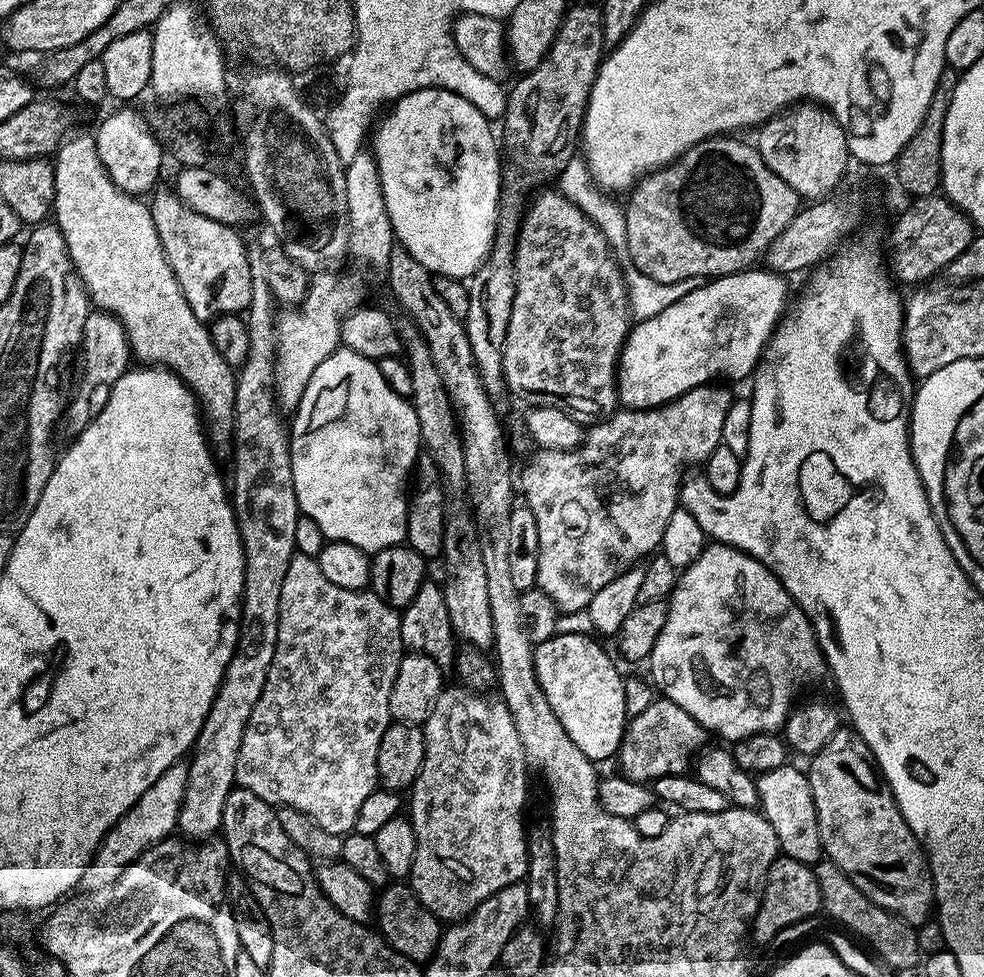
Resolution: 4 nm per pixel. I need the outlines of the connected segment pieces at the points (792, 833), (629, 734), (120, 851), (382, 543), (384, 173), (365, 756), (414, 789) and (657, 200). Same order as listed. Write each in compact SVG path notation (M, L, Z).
M786 763L778 766L778 770L762 772L756 776L756 789L760 795L758 808L764 813L766 822L774 826L774 834L780 843L781 853L812 866L822 856L818 810L814 806L814 794L810 790L807 775L801 769L799 772L792 767L791 763Z
M656 698L653 704L648 704L640 713L633 715L627 721L624 730L624 741L618 749L618 760L620 756L619 771L627 776L629 780L639 780L641 782L655 782L660 776L671 776L680 774L689 767L690 761L705 747L706 730L697 720L690 718L684 708L679 708L674 702L663 698Z
M187 763L170 766L170 770L166 770L166 774L162 774L162 778L158 778L158 782L154 782L154 786L150 786L150 790L146 790L135 806L108 831L108 837L101 842L99 852L84 873L83 883L95 890L103 889L118 879L124 867L134 863L147 848L154 847L159 840L169 839L178 828L178 814L187 781Z
M340 346L330 354L321 365L314 370L309 384L302 394L299 406L294 409L293 420L290 420L290 447L292 449L292 477L294 478L294 494L303 515L314 518L318 526L323 530L328 540L341 540L358 546L363 552L375 554L384 548L392 548L396 544L404 544L408 539L408 506L410 503L410 487L408 488L408 475L413 475L418 464L418 457L422 452L420 443L420 423L414 414L411 403L405 397L394 394L382 378L379 363L354 350Z
M427 88L426 90L418 90L411 92L395 101L387 109L388 117L379 124L375 129L376 132L376 148L374 147L374 159L378 166L378 174L382 182L382 194L386 202L386 214L390 214L390 222L392 223L392 235L398 241L399 247L404 248L410 254L414 254L414 258L418 258L418 262L422 262L422 266L426 266L429 272L438 276L454 276L457 278L470 278L480 269L482 262L488 256L489 250L492 249L492 239L496 233L496 214L500 207L500 197L502 195L502 184L500 188L500 168L496 164L492 164L492 136L488 132L484 132L485 125L471 124L470 121L464 120L464 111L466 105L464 100L457 94L445 88Z
M297 552L290 558L282 602L278 606L278 642L262 698L250 714L242 746L238 749L236 782L258 794L262 802L302 810L322 830L344 836L356 827L362 802L378 787L378 742L393 723L390 690L406 649L400 637L400 612L371 590L342 590L326 582L315 556Z
M463 686L445 687L432 707L430 718L425 720L424 730L424 761L422 770L418 774L415 784L410 789L412 795L412 813L410 819L412 828L416 831L416 853L414 854L414 866L410 877L410 887L417 900L428 907L441 921L456 922L474 911L476 907L493 896L498 890L502 890L508 884L521 883L528 874L528 837L526 835L526 823L524 824L524 807L528 804L528 772L530 765L524 756L522 741L515 730L514 720L510 710L500 698L495 700L487 695L474 692L471 688Z
M735 135L727 136L711 136L709 140L703 140L694 145L690 150L686 150L673 163L666 168L659 168L656 172L649 172L637 183L636 187L631 189L630 195L627 197L628 208L623 209L626 218L626 226L624 227L624 242L626 245L626 253L630 259L631 267L638 269L642 274L646 274L646 278L654 278L654 282L662 282L663 284L677 284L686 278L715 278L718 276L729 276L735 272L743 272L751 269L752 264L763 261L764 254L768 247L774 242L774 238L778 238L778 234L782 234L782 230L786 230L786 226L790 226L790 222L800 211L802 207L802 197L790 186L786 186L786 182L782 182L782 178L778 178L778 174L774 174L774 170L770 170L770 166L766 166L766 162L762 162L759 150L756 149L755 143L744 140L736 140Z

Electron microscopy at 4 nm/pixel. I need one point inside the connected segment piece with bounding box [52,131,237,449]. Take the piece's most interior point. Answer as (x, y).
(110, 235)

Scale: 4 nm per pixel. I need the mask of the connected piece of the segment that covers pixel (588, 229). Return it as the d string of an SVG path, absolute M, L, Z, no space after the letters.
M540 190L532 201L527 201L523 216L520 217L520 233L516 239L516 289L514 290L514 306L510 310L510 326L506 326L506 346L504 347L504 357L502 358L502 366L504 367L504 383L507 389L517 392L520 396L537 396L539 403L546 407L558 407L566 413L575 414L577 417L582 416L596 416L592 418L607 418L617 411L618 397L616 395L616 366L620 362L620 352L624 348L624 343L630 331L630 305L628 303L628 283L624 280L624 268L615 260L614 250L608 244L608 240L602 234L600 227L594 223L588 215L583 212L574 202L570 202L570 198L566 198L559 190L552 190L552 192L544 192L548 190Z

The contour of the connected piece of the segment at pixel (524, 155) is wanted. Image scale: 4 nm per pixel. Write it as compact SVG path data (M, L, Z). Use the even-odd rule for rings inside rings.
M576 4L567 9L558 26L558 34L550 46L550 50L528 72L523 73L513 88L508 92L508 105L502 117L504 124L504 144L508 147L508 164L524 180L536 186L544 186L547 180L555 181L564 167L574 159L578 148L578 137L584 120L584 110L588 105L590 90L594 86L594 78L600 69L600 62L606 55L604 31L602 30L602 14L599 7L592 4Z

